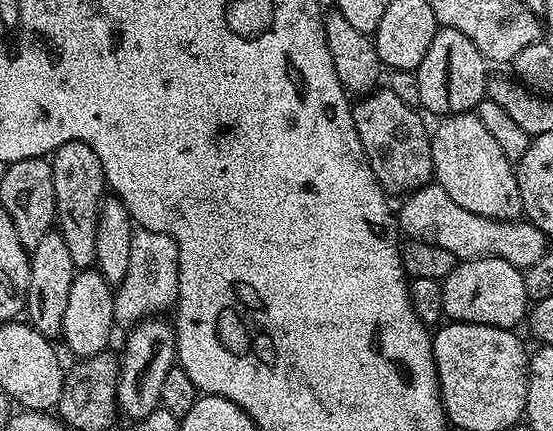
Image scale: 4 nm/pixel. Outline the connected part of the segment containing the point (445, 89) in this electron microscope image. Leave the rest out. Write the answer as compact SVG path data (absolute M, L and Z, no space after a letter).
M444 26L436 29L433 44L429 44L429 52L425 52L425 60L421 60L417 76L417 92L419 106L428 115L470 114L478 107L486 95L486 84L489 77L489 63L481 52L477 52L477 44L465 36L465 32L457 32Z

